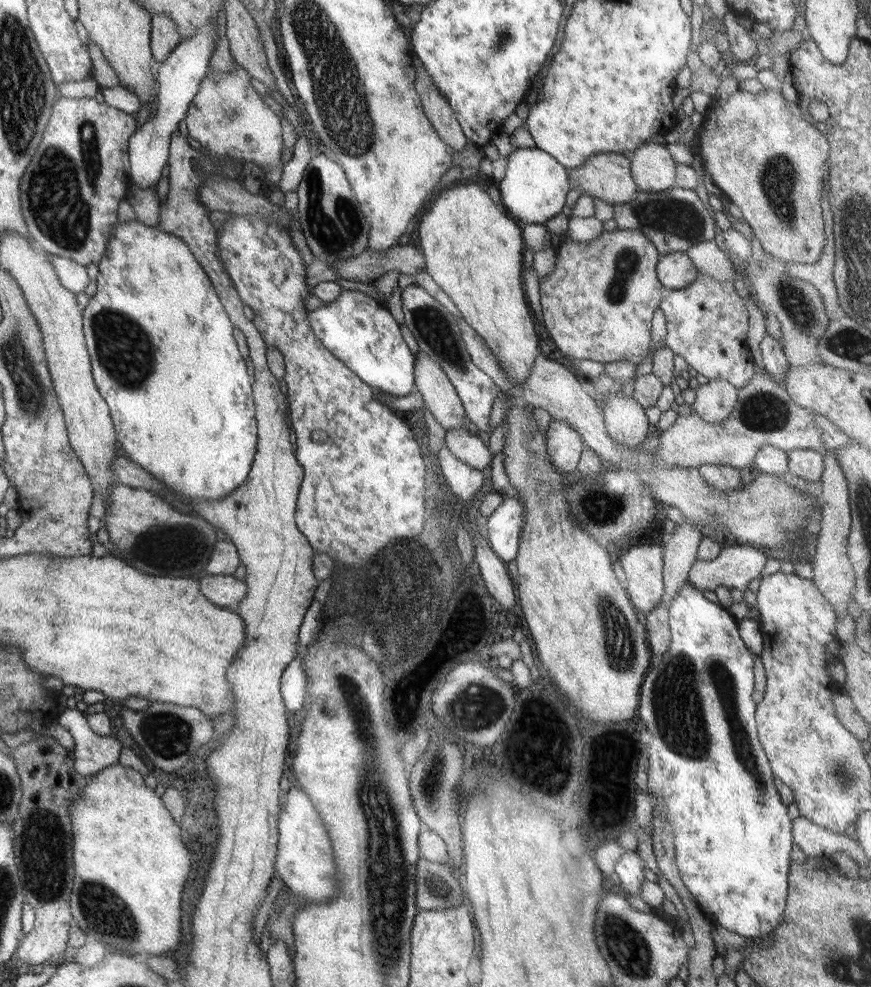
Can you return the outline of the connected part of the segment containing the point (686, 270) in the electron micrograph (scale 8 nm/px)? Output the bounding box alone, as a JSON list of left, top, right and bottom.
[657,253,698,289]

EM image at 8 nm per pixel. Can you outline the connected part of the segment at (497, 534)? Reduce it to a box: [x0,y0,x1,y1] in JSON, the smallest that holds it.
[485,492,525,564]

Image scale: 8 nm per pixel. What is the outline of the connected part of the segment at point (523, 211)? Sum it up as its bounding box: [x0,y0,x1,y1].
[499,147,571,226]

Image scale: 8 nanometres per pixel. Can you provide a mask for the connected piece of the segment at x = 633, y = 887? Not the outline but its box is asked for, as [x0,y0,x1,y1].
[613,851,645,896]

